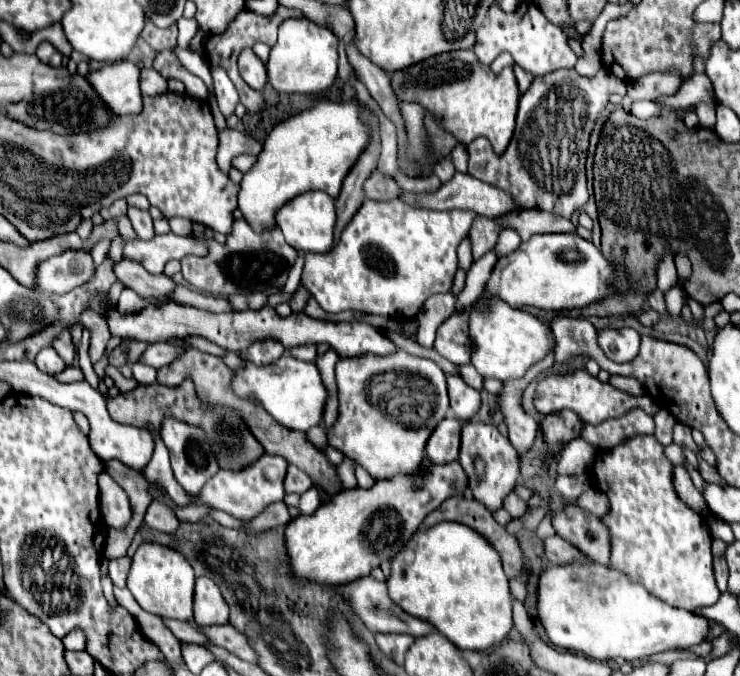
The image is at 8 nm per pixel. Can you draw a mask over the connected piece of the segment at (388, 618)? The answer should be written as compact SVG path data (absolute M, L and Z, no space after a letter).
M372 576L354 580L352 584L346 584L342 588L338 588L344 596L350 596L350 604L354 608L354 612L362 618L362 622L366 624L366 628L370 632L402 632L402 634L410 634L414 638L436 632L434 626L426 624L424 620L418 620L416 616L410 616L408 612L402 612L402 608L398 608L398 604L394 604L394 600L390 600L386 582L378 582Z

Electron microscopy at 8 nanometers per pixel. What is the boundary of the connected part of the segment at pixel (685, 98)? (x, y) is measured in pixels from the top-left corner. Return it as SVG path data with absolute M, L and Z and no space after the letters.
M694 74L682 88L678 94L670 96L670 98L662 98L658 100L660 104L666 106L674 106L674 108L686 108L690 104L716 104L714 100L714 86L710 84L710 78L706 74Z

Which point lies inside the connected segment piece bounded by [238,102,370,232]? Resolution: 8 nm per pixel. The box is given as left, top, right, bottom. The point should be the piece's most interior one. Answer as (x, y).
(314, 150)

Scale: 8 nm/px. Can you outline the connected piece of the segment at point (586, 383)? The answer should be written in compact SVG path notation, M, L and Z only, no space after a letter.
M576 370L568 376L548 376L548 378L544 378L536 388L534 406L542 414L572 410L588 424L600 424L600 422L610 420L610 418L620 418L634 408L642 408L650 416L654 416L660 410L658 404L654 404L654 400L650 400L650 396L630 396L630 394L614 388L610 382L600 382L598 378L590 376L586 370Z

